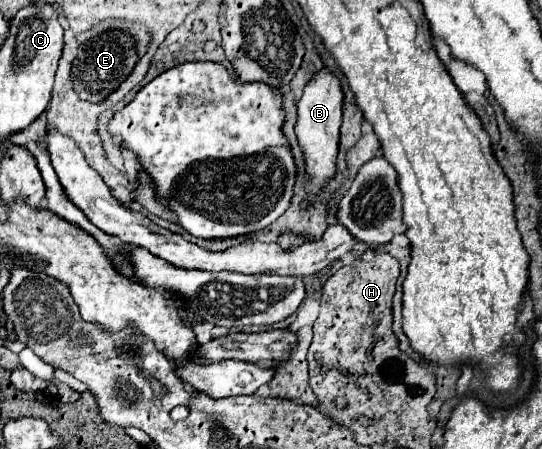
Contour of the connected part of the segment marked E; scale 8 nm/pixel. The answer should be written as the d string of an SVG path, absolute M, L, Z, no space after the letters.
M111 30L101 36L95 36L91 42L81 44L77 50L77 58L73 60L71 66L71 80L73 80L73 90L79 92L81 100L89 100L93 104L103 102L113 90L119 88L119 84L131 74L135 68L139 56L135 50L135 40L127 36L121 30Z

